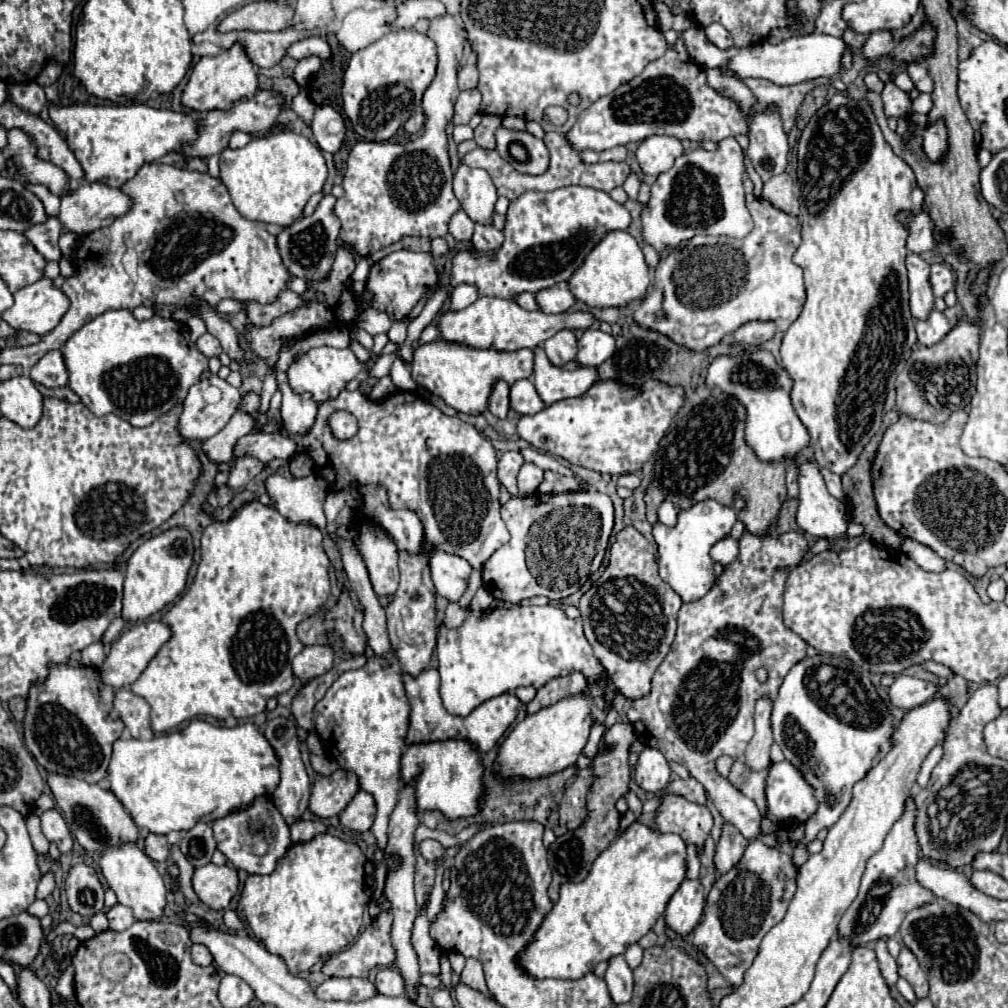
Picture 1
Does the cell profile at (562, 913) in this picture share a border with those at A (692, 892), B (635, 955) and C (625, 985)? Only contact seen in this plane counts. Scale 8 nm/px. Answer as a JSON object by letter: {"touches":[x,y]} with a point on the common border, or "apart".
{"A":{"touches":[672,895]},"B":{"touches":[630,945]},"C":{"touches":[615,955]}}

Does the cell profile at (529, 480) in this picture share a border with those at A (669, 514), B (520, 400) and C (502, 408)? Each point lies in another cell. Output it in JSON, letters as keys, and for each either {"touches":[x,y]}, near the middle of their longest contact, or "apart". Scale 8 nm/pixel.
{"A":"apart","B":"apart","C":"apart"}

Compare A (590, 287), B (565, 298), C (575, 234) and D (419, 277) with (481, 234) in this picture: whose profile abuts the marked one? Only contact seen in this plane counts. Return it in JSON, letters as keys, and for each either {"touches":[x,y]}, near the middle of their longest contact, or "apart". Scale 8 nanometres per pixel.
{"A":"apart","B":"apart","C":{"touches":[494,250]},"D":"apart"}

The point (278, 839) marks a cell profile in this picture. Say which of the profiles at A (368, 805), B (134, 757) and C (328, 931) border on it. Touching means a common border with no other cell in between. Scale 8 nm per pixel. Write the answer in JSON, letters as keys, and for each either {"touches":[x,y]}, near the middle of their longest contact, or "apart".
{"A":"apart","B":{"touches":[241,808]},"C":{"touches":[275,865]}}

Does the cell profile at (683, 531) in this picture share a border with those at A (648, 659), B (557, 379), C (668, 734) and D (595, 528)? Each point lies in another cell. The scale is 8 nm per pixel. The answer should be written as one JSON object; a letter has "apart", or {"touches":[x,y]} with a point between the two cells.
{"A":{"touches":[666,581]},"B":"apart","C":{"touches":[704,594]},"D":"apart"}

